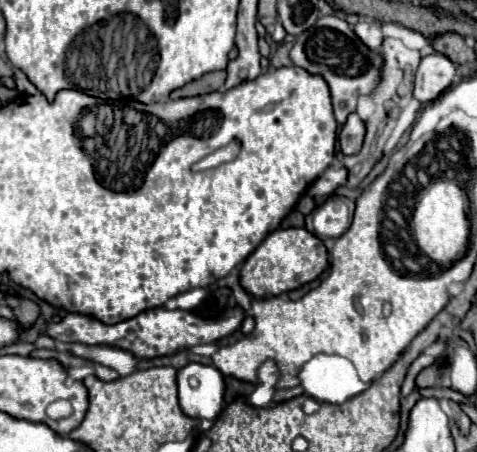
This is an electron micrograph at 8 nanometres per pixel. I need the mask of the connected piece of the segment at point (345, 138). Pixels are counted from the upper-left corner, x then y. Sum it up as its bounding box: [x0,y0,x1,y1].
[338,112,366,154]

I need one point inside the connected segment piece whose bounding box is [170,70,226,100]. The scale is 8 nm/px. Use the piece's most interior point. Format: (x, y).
(213, 81)

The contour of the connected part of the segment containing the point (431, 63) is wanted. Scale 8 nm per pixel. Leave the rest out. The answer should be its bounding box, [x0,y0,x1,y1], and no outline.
[414,52,456,102]

